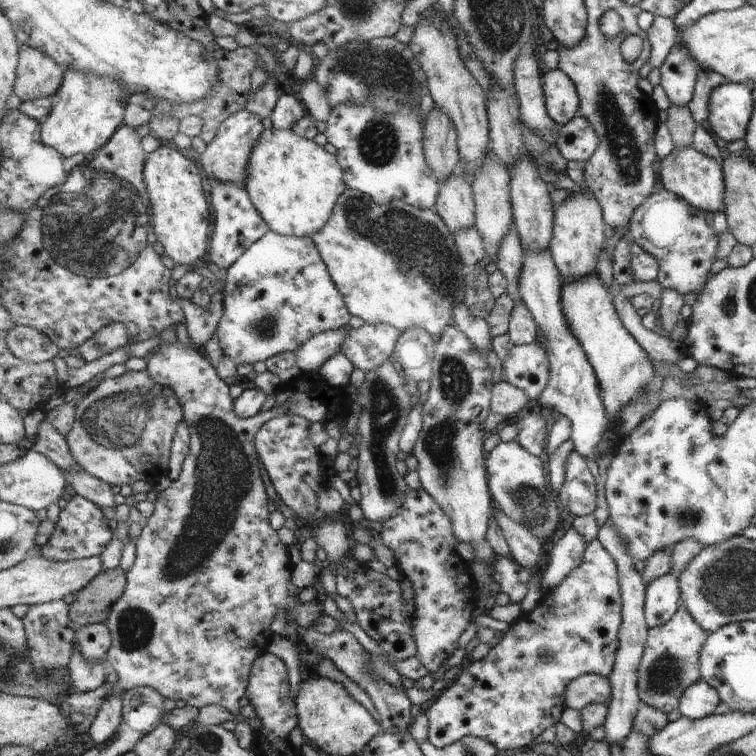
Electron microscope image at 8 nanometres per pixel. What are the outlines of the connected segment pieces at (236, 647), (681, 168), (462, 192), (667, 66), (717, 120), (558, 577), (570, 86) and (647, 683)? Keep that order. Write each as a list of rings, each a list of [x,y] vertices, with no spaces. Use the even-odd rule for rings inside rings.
[[[173,342],[173,344],[163,344],[159,350],[152,354],[149,364],[146,365],[145,371],[151,375],[151,380],[155,384],[159,384],[162,387],[171,388],[175,391],[175,394],[179,397],[179,402],[183,405],[183,422],[187,424],[187,428],[190,430],[191,442],[190,451],[191,454],[185,458],[183,468],[179,478],[172,480],[168,489],[161,491],[157,494],[156,501],[154,503],[154,512],[148,518],[149,524],[142,529],[141,534],[134,540],[138,547],[138,557],[133,565],[133,568],[127,573],[126,592],[123,596],[114,604],[114,608],[111,611],[110,617],[107,618],[106,623],[109,626],[109,630],[112,634],[113,646],[109,649],[107,662],[110,665],[110,669],[114,669],[119,676],[119,682],[106,682],[95,692],[80,693],[77,690],[72,691],[71,696],[63,702],[61,710],[63,714],[67,715],[67,718],[71,719],[71,722],[75,723],[75,736],[89,734],[90,726],[93,724],[95,718],[98,717],[99,710],[103,702],[113,696],[113,694],[122,694],[127,690],[134,689],[135,687],[151,687],[157,690],[159,694],[162,694],[165,698],[176,700],[184,700],[187,705],[194,706],[195,708],[205,708],[207,705],[221,705],[223,708],[227,708],[235,718],[234,733],[238,738],[239,744],[245,750],[252,750],[254,746],[254,730],[251,726],[245,722],[245,717],[241,714],[241,698],[246,696],[247,688],[250,685],[250,674],[254,665],[254,662],[258,660],[262,654],[268,652],[271,644],[271,640],[274,636],[272,631],[272,624],[275,620],[275,616],[281,613],[287,614],[292,618],[298,626],[309,627],[319,624],[319,620],[323,618],[325,612],[323,610],[323,604],[314,601],[313,603],[301,602],[299,598],[299,592],[301,589],[293,582],[292,571],[294,570],[294,564],[291,563],[291,556],[289,556],[288,546],[285,546],[281,540],[279,540],[279,534],[277,530],[271,526],[270,516],[273,511],[271,506],[271,500],[267,496],[267,490],[265,490],[265,484],[263,484],[263,476],[261,476],[261,468],[259,468],[259,459],[261,458],[258,453],[258,447],[256,446],[256,434],[263,428],[263,425],[274,419],[286,415],[289,412],[289,406],[274,406],[268,411],[262,412],[254,417],[243,419],[241,415],[234,408],[235,399],[231,398],[229,394],[229,384],[223,380],[223,377],[218,373],[217,367],[213,366],[209,362],[208,357],[205,355],[201,348],[191,344],[183,344],[183,342]]]
[[[673,147],[670,154],[660,160],[659,166],[660,187],[686,199],[691,206],[698,207],[704,212],[719,212],[725,204],[725,179],[722,177],[720,163],[709,158],[694,147]]]
[[[460,172],[440,183],[436,211],[453,232],[475,224],[475,208],[472,183]]]
[[[678,43],[672,46],[671,54],[660,68],[660,85],[670,104],[686,106],[691,100],[699,69],[698,63],[691,58],[685,46]]]
[[[743,83],[716,86],[707,100],[707,122],[715,136],[725,142],[743,140],[751,118],[752,96]]]
[[[573,526],[552,546],[548,564],[539,574],[545,593],[557,588],[571,572],[583,564],[587,547],[585,536]]]
[[[561,69],[547,71],[542,80],[547,112],[559,125],[569,124],[581,106],[578,87]]]
[[[681,602],[667,624],[648,629],[647,646],[638,674],[638,692],[643,703],[667,714],[678,708],[682,694],[702,677],[698,660],[707,635]]]

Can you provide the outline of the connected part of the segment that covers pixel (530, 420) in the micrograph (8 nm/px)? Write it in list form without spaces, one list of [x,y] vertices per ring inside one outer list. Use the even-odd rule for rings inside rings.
[[[531,410],[528,414],[524,412],[522,415],[518,417],[514,417],[511,420],[508,420],[510,423],[517,423],[519,427],[519,433],[516,435],[516,441],[521,444],[525,450],[529,450],[531,454],[535,454],[535,456],[546,458],[547,455],[547,441],[550,437],[550,433],[547,436],[547,422],[545,422],[545,418],[541,420],[541,416],[539,416],[539,412],[535,410]]]

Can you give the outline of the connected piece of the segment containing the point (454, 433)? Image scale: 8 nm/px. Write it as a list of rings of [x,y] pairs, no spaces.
[[[456,325],[447,326],[443,330],[441,340],[436,341],[436,355],[434,358],[434,376],[430,380],[426,403],[423,405],[423,430],[419,434],[412,454],[418,460],[418,474],[421,488],[427,490],[439,506],[446,511],[451,518],[455,530],[455,536],[459,542],[473,546],[474,557],[469,563],[473,575],[478,579],[480,594],[483,593],[483,604],[485,610],[491,610],[495,606],[495,596],[491,592],[485,592],[487,586],[493,584],[491,576],[491,564],[495,562],[495,549],[487,540],[487,531],[490,529],[490,520],[493,508],[493,495],[490,491],[490,482],[487,478],[486,452],[483,447],[487,432],[484,430],[484,422],[491,414],[493,390],[496,384],[491,376],[492,369],[487,362],[487,354],[481,354],[475,344],[467,338],[467,334]]]

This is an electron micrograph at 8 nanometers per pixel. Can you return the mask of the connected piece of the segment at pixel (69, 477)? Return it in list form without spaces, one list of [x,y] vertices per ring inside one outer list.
[[[63,470],[67,484],[75,490],[77,495],[81,495],[91,502],[95,502],[102,510],[105,508],[115,508],[115,492],[108,482],[95,478],[85,470],[79,472],[67,472]]]

